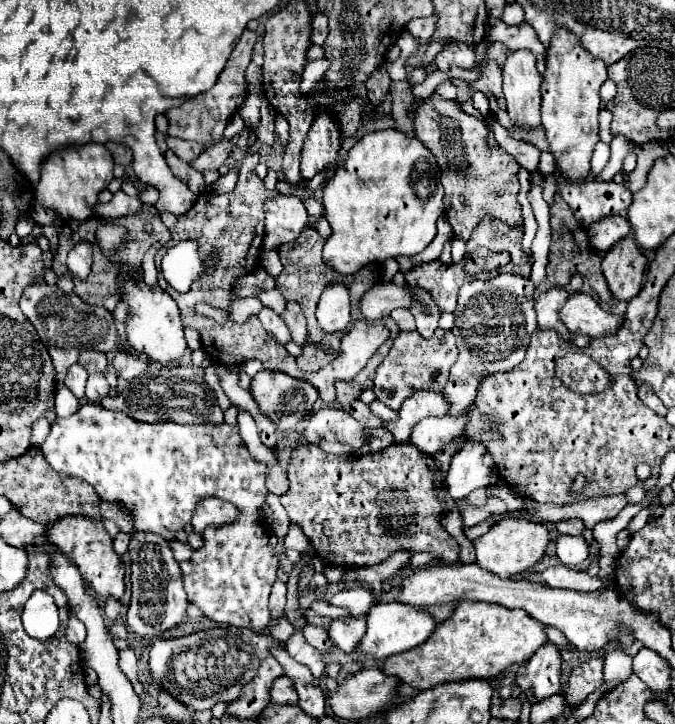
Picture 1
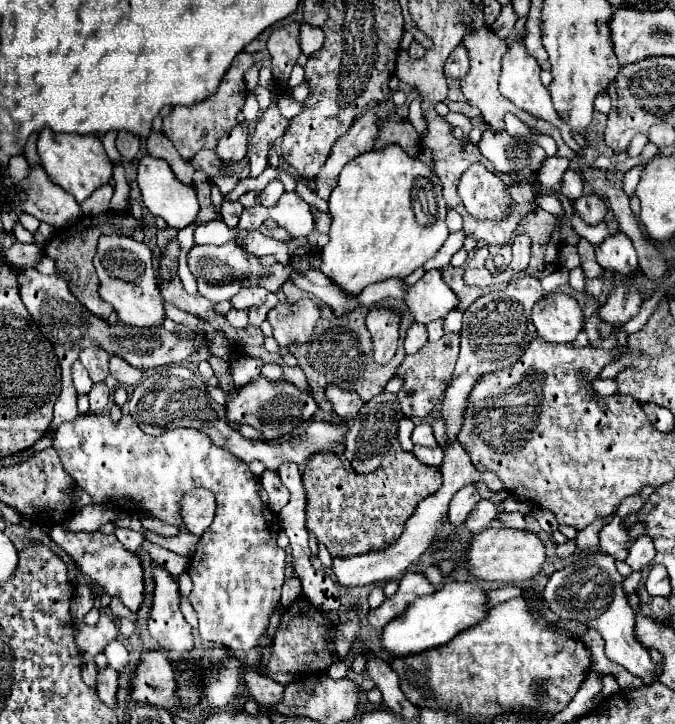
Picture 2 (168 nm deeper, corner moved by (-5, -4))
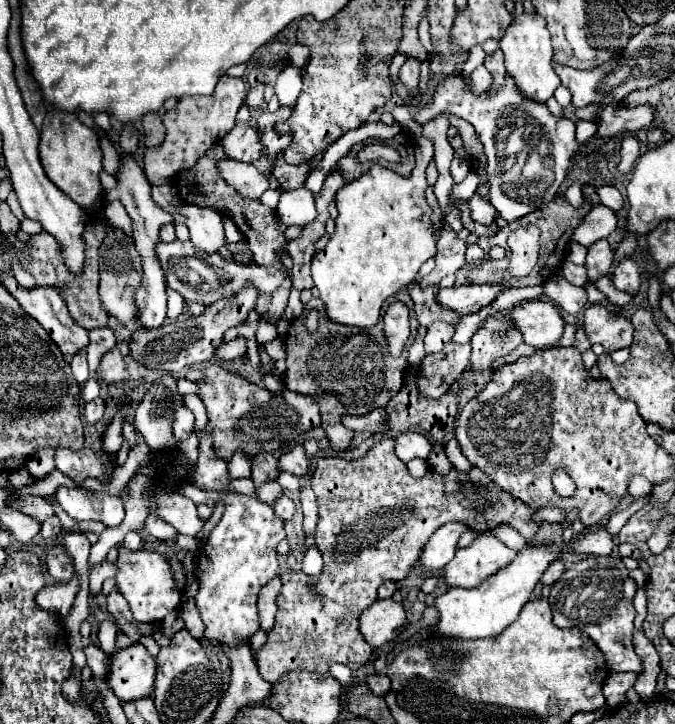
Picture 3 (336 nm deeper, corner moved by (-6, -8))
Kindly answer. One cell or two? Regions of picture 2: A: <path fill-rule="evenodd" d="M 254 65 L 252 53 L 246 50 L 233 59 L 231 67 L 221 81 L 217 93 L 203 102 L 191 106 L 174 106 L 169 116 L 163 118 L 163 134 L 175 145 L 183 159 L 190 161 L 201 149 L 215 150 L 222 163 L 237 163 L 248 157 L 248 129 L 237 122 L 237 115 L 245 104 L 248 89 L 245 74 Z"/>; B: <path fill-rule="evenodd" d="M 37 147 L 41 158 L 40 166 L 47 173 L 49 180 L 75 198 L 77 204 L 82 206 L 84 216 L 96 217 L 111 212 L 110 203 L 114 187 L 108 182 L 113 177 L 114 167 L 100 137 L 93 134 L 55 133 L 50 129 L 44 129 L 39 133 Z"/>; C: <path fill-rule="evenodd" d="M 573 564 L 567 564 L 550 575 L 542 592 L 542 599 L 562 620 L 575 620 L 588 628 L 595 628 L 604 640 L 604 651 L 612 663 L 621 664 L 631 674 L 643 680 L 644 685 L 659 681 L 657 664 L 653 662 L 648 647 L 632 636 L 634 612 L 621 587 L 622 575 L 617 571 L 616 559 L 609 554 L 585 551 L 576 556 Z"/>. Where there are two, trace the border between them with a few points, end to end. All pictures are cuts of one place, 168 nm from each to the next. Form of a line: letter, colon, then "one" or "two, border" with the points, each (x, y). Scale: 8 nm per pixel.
A: two, border (237, 122), (235, 127), (217, 142), (215, 149)
B: two, border (107, 184), (99, 185), (81, 204)
C: one

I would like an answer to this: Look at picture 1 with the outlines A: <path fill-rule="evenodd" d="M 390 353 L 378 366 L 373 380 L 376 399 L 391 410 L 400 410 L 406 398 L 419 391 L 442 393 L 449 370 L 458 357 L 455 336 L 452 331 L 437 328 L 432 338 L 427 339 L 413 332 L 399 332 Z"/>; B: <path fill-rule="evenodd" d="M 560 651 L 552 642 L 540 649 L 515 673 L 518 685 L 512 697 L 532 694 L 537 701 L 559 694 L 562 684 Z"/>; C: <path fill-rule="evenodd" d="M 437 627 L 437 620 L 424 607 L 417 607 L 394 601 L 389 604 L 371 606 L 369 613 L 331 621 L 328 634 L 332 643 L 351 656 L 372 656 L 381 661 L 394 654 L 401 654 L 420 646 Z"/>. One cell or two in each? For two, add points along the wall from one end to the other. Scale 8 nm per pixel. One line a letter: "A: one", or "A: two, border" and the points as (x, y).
A: one
B: one
C: two, border (367, 614), (366, 630), (357, 644), (356, 653)

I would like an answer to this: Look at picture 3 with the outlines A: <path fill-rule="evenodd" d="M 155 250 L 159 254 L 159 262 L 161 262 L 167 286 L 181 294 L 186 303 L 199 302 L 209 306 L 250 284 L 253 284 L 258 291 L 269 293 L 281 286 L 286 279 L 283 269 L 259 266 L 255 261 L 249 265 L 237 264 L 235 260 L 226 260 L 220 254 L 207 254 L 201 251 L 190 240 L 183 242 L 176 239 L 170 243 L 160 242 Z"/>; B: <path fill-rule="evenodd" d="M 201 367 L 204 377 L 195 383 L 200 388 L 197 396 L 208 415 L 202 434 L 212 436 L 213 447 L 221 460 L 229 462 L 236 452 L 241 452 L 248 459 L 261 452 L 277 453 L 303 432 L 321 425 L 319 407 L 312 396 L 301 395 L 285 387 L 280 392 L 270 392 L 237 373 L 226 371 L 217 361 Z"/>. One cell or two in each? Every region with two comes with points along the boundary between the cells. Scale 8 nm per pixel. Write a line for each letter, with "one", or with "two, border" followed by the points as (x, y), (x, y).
A: one
B: one

